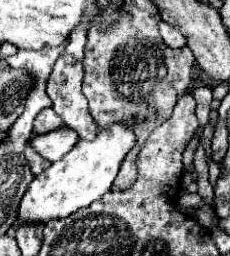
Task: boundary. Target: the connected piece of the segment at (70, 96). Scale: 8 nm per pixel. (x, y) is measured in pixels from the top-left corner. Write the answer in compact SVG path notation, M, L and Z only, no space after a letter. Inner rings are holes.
M77 25L77 29L73 29L73 33L69 35L69 45L65 47L65 51L61 53L61 57L57 59L53 73L47 81L47 93L53 101L53 109L55 113L63 119L63 123L67 127L71 127L73 131L79 133L81 139L93 141L93 137L97 137L99 129L89 113L85 95L81 91L81 79L83 79L83 67L81 67L81 59L83 59L83 47L85 47L85 39L87 39L87 27L85 25Z

